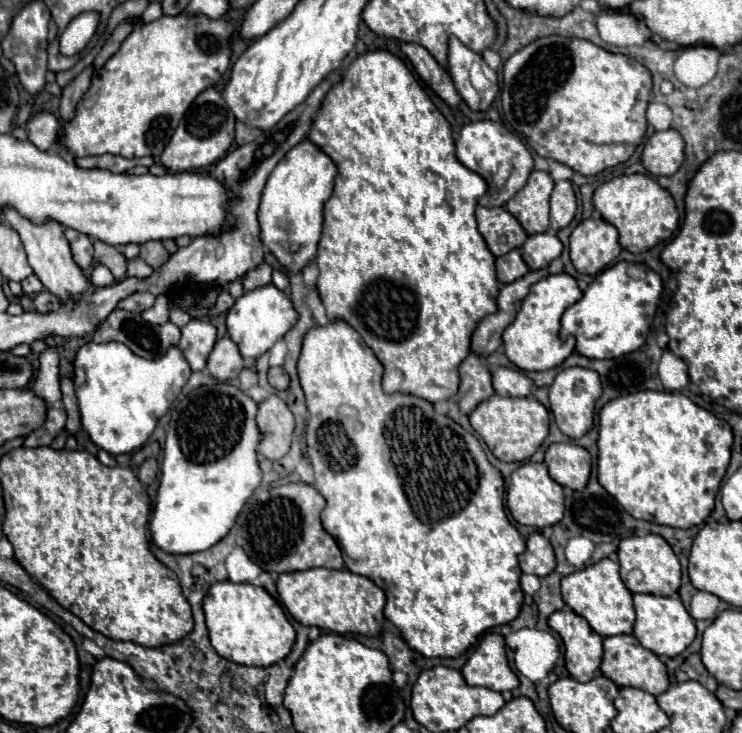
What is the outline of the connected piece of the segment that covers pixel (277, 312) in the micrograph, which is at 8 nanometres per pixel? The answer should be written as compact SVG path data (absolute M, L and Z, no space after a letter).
M274 283L268 287L258 287L254 291L244 293L228 311L228 335L232 341L238 343L240 353L244 357L258 357L266 353L278 339L282 339L290 329L292 323L296 323L298 311L292 305L292 299L288 293L280 291Z

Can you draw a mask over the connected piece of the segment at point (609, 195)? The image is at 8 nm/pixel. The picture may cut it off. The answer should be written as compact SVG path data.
M622 175L604 185L594 193L594 207L602 217L612 223L620 233L620 245L632 253L644 253L654 245L668 241L678 229L678 209L670 191L658 185L650 175Z

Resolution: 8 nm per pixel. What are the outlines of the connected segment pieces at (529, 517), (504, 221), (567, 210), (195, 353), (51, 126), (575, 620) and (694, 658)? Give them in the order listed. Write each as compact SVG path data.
M524 463L512 473L506 493L506 507L520 525L530 525L536 529L550 527L564 517L564 489L548 475L546 463Z
M478 207L476 219L478 231L496 257L524 245L526 231L520 227L516 217L506 211L506 207Z
M558 181L550 197L550 227L554 231L566 227L576 215L576 195L570 181Z
M190 319L190 323L182 327L182 337L178 345L184 351L192 371L202 371L206 367L214 343L216 327L208 319Z
M38 113L26 123L28 141L40 151L50 151L58 139L58 119L52 113Z
M570 609L552 613L548 625L564 641L566 669L570 671L570 675L580 683L592 681L602 663L602 637L592 631L584 617L576 615Z
M692 653L692 655L676 669L676 681L690 681L690 679L702 683L702 685L704 685L708 691L712 691L712 693L714 693L716 687L718 687L718 681L706 671L706 667L702 665L698 653Z

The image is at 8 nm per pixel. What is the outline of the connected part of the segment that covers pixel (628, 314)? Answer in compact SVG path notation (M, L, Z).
M620 261L600 271L584 291L582 299L566 309L562 317L562 337L576 337L576 353L588 359L610 359L628 355L644 345L662 295L662 279L648 267L642 267L646 275L638 277L632 273L634 267L634 263Z

